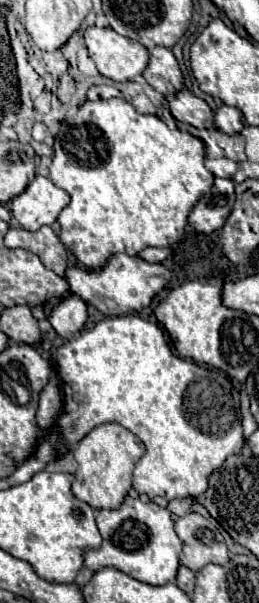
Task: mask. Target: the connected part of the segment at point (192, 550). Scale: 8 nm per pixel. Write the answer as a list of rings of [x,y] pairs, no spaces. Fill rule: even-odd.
[[[188,512],[186,516],[176,520],[174,530],[184,544],[180,562],[188,566],[192,572],[202,570],[210,562],[226,564],[230,560],[222,534],[202,514]]]

